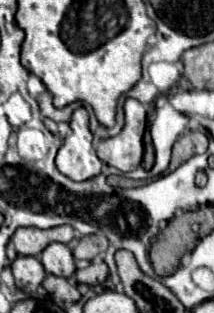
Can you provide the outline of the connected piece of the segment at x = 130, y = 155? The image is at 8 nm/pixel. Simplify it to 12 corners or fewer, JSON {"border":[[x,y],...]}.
{"border":[[124,103],[126,125],[98,143],[98,157],[124,173],[142,163],[146,107]]}

